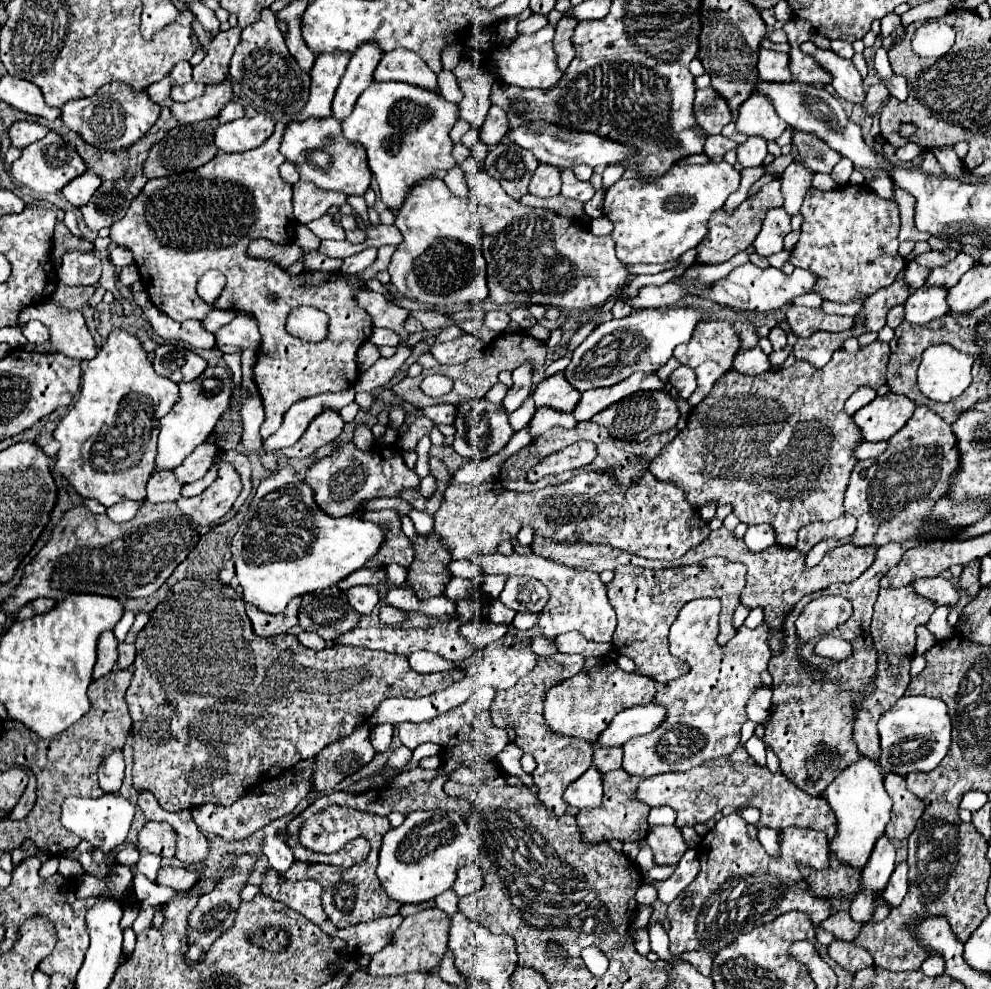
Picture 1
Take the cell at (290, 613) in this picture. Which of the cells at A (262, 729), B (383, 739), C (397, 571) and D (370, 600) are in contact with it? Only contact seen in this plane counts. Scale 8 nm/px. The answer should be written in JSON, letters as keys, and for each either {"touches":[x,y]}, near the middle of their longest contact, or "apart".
{"A":{"touches":[257,633]},"B":"apart","C":"apart","D":"apart"}

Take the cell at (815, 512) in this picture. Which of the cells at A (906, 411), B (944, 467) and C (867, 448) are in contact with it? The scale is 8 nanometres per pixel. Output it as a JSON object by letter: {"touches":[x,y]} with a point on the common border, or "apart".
{"A":{"touches":[859,427]},"B":{"touches":[847,486]},"C":{"touches":[856,450]}}

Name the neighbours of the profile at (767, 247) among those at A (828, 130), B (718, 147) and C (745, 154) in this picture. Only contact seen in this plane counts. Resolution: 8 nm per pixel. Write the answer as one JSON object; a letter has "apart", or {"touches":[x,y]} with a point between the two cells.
{"A":"apart","B":"apart","C":"apart"}

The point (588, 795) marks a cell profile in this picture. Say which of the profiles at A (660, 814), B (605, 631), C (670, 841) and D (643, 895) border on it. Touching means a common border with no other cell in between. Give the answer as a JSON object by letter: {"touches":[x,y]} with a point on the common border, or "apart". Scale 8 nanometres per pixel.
{"A":"apart","B":"apart","C":"apart","D":"apart"}

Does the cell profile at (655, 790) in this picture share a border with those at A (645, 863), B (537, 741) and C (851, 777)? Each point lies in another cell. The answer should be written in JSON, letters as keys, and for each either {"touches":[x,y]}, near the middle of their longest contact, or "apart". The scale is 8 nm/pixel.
{"A":"apart","B":"apart","C":{"touches":[835,817]}}

